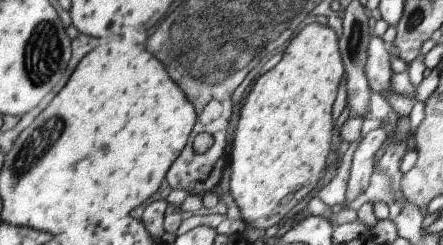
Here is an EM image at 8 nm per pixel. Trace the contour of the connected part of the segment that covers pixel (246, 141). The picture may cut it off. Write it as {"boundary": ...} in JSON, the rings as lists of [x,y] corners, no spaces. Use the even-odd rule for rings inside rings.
{"boundary":[[[312,22],[290,37],[283,54],[270,64],[265,73],[256,77],[241,105],[238,124],[233,131],[234,139],[228,155],[230,181],[225,187],[245,225],[256,229],[276,225],[314,189],[335,138],[330,111],[344,73],[334,31],[328,25]]]}

